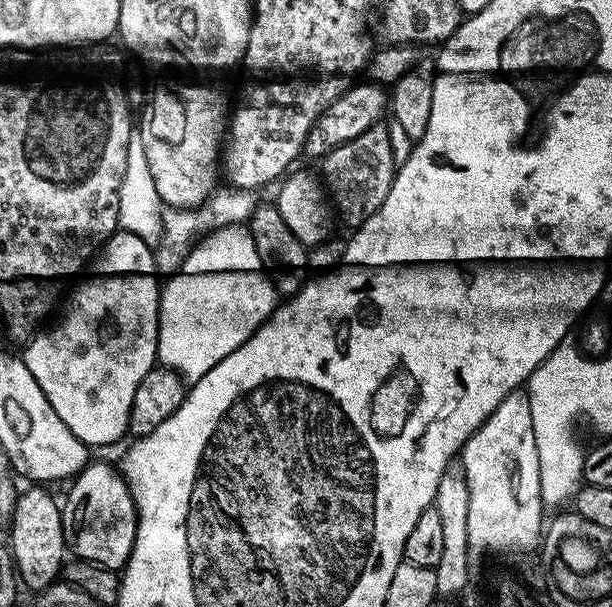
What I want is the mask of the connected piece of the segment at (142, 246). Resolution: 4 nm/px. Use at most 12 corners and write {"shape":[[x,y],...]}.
{"shape":[[115,231],[24,349],[64,427],[127,436],[158,361],[156,253]]}

